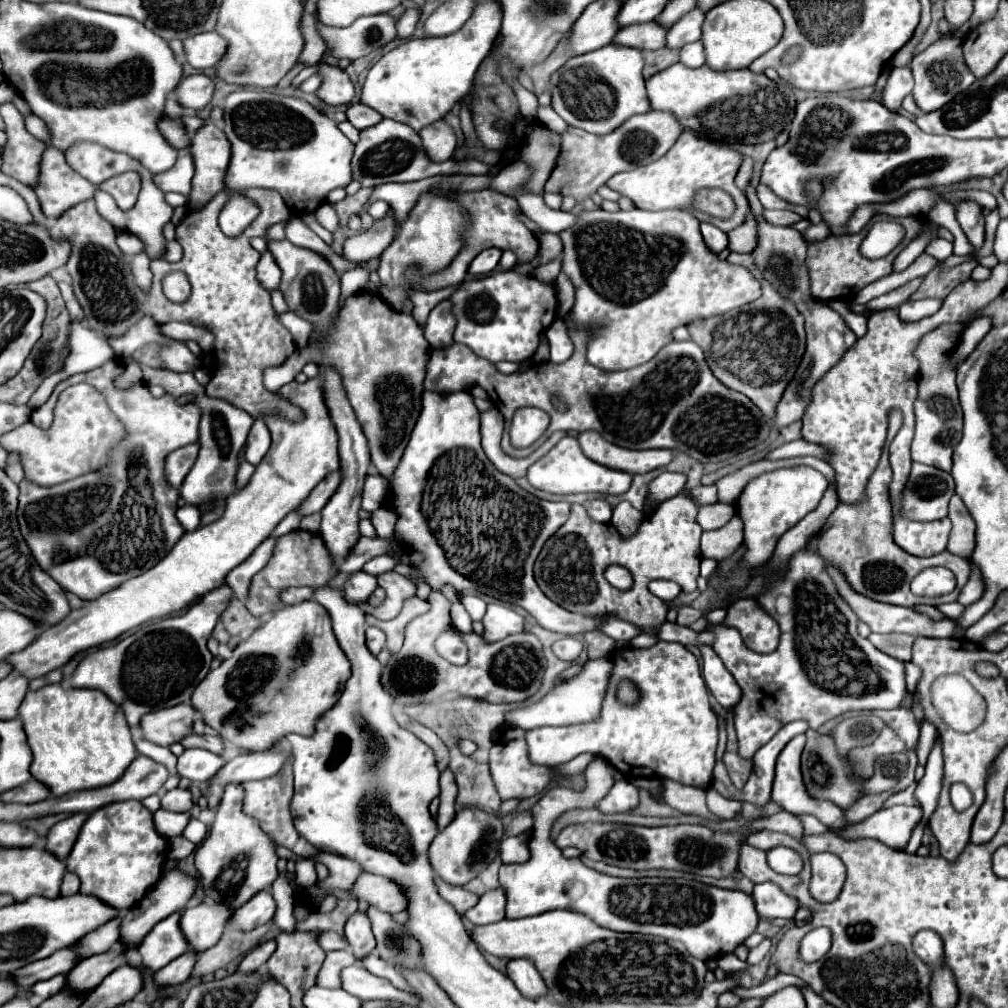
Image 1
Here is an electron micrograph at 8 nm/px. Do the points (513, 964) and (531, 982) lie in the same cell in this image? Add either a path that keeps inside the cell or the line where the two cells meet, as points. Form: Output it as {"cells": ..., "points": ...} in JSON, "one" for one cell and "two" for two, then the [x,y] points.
{"cells":"one","points":[[529,984]]}

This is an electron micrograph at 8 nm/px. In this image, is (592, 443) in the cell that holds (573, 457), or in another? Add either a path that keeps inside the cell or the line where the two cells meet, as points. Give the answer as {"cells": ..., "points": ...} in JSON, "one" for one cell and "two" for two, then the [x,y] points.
{"cells":"two","points":[[577,436],[581,450],[588,459],[608,467],[608,469],[623,471],[633,476]]}

